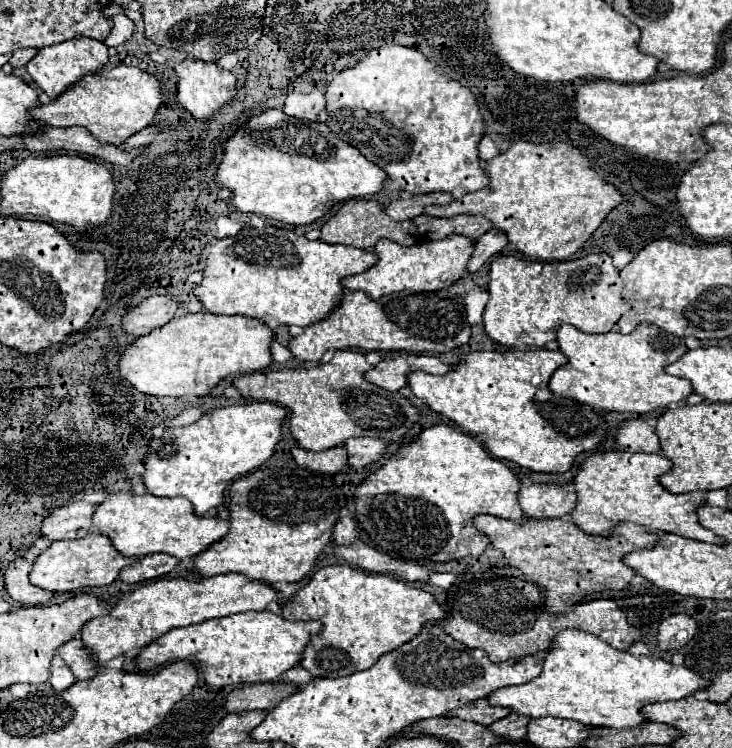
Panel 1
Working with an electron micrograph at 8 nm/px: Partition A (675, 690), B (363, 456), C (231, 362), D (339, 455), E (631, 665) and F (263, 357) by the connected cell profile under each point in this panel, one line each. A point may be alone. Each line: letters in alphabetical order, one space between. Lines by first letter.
A E
B
C F
D

